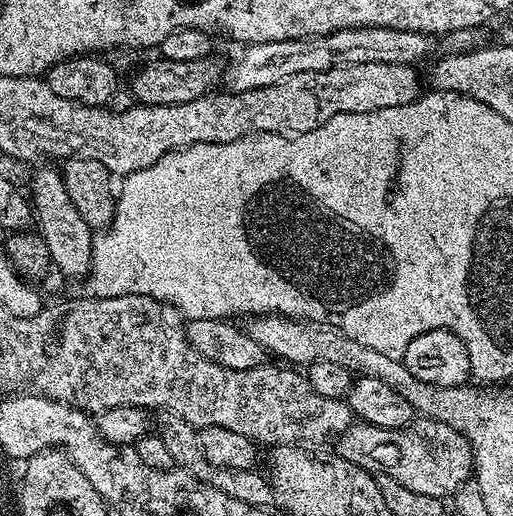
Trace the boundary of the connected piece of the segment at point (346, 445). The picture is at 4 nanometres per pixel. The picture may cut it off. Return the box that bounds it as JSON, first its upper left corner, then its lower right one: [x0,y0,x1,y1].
[339,418,474,498]

